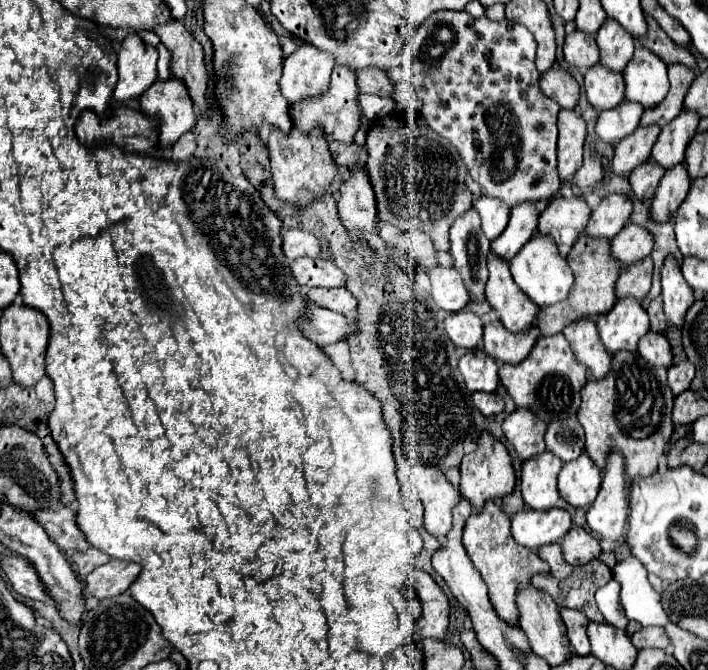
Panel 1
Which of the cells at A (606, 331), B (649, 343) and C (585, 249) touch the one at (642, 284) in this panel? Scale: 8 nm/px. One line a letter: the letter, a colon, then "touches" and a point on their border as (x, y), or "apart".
A: touches (629, 297)
B: apart
C: touches (614, 285)

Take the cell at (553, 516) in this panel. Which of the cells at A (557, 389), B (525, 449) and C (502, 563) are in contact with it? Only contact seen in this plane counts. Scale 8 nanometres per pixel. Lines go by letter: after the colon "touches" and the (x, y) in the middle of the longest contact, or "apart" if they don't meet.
A: apart
B: apart
C: touches (515, 540)

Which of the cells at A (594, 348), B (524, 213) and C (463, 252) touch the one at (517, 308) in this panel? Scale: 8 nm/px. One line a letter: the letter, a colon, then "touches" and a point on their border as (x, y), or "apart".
A: apart
B: touches (498, 257)
C: touches (487, 276)

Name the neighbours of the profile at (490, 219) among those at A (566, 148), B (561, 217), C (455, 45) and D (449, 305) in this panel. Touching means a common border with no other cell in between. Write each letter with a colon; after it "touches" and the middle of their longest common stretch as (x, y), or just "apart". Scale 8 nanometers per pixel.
A: apart
B: apart
C: touches (494, 198)
D: apart

